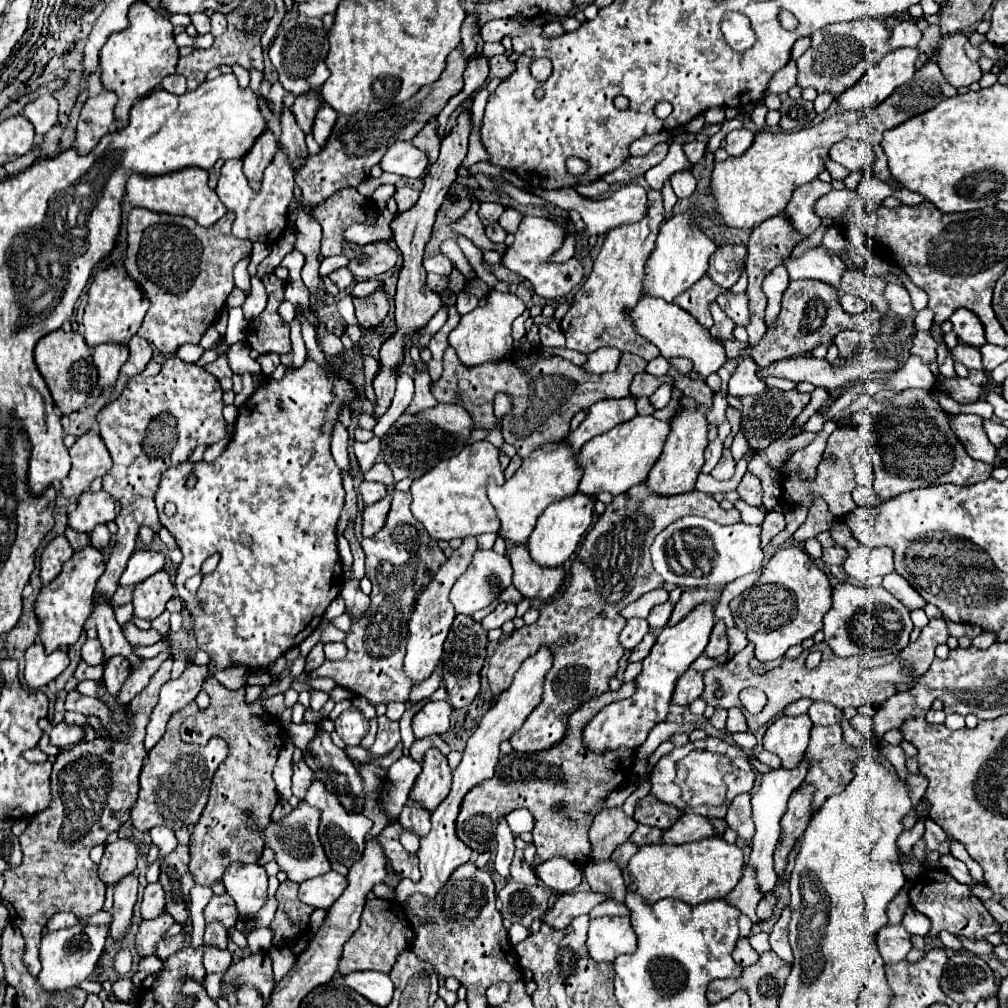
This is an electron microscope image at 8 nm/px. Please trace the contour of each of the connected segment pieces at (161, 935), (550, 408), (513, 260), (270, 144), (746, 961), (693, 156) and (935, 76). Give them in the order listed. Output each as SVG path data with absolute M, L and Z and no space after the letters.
M163 913L151 921L143 921L139 927L139 933L135 937L139 955L155 955L157 943L165 939L165 933L169 931L169 927L173 923L175 923L175 919L169 913Z
M449 347L445 351L443 375L439 381L431 385L431 391L439 403L463 405L471 413L477 429L493 429L497 425L497 419L493 415L493 397L497 391L505 391L513 395L513 411L511 411L513 415L505 417L503 437L505 437L505 443L511 443L517 449L519 457L525 459L531 455L531 451L547 443L559 443L561 437L565 439L569 421L577 411L589 409L593 403L601 399L627 397L631 377L637 373L643 373L645 367L647 367L647 361L643 357L633 353L623 353L617 369L613 373L601 373L601 375L585 373L581 367L561 357L541 359L529 373L519 373L515 359L469 369L461 365L455 351Z
M523 217L515 233L515 243L507 249L507 255L503 257L503 267L527 279L535 287L535 293L545 299L567 297L583 281L585 273L583 273L583 263L577 255L565 263L549 261L563 247L565 239L567 239L567 229L563 223L547 217Z
M267 129L261 137L257 137L253 149L243 157L243 171L253 189L261 187L263 171L273 161L275 151L277 151L277 139L271 133L271 129Z
M745 937L745 939L741 939L741 941L737 943L737 949L735 949L735 953L733 953L733 959L735 959L741 967L749 967L749 965L757 963L759 953L749 945L749 939Z
M689 141L689 143L683 145L683 151L685 151L685 155L689 157L691 163L697 163L705 155L705 143L701 143L701 141Z
M929 59L919 71L915 71L911 81L897 87L893 95L889 95L879 107L871 111L843 111L813 127L799 129L799 131L783 131L783 133L761 131L755 135L755 141L745 155L727 157L727 161L715 165L711 175L711 195L717 203L715 211L725 221L727 227L737 227L737 229L753 229L759 223L779 215L789 203L793 189L807 181L813 181L825 169L823 155L827 155L831 145L835 145L845 137L861 139L869 143L877 157L877 177L883 177L883 181L891 181L893 177L887 169L885 155L881 153L883 131L893 129L899 123L923 111L933 109L935 105L939 105L941 101L953 95L957 95L957 89L945 81L937 63Z

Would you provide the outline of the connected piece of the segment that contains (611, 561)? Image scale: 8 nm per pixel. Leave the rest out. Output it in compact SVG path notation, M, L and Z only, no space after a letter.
M643 481L641 485L635 485L633 489L617 495L613 499L611 505L607 505L605 513L597 519L597 523L593 525L593 529L585 535L581 549L571 565L571 583L569 589L565 589L565 593L553 601L547 601L541 609L539 609L539 619L533 625L525 625L517 631L513 631L513 635L509 635L507 639L499 641L495 655L489 661L489 683L491 683L491 691L493 695L499 695L501 691L505 691L511 681L515 671L521 667L521 661L527 659L529 655L533 655L541 645L549 645L555 653L555 663L553 669L547 673L545 679L545 691L543 691L543 701L537 705L537 709L527 717L527 721L523 723L523 727L519 731L513 733L513 737L509 739L513 745L513 751L519 753L527 753L527 751L541 751L541 749L549 749L549 745L555 745L557 741L561 741L561 737L565 735L565 725L567 719L573 711L577 711L585 701L589 701L589 697L597 697L601 693L605 693L609 689L609 677L615 675L617 671L617 663L623 657L623 647L619 643L619 633L625 627L625 619L619 615L619 611L633 603L635 599L639 599L641 595L663 587L661 577L657 577L657 573L651 567L651 555L649 555L649 547L653 545L653 539L673 521L685 517L685 515L699 515L699 517L707 517L719 525L733 525L737 523L739 511L731 509L725 511L721 509L721 505L713 499L713 495L709 493L701 493L697 489L687 491L687 493L679 493L679 495L655 495L649 487L647 481Z

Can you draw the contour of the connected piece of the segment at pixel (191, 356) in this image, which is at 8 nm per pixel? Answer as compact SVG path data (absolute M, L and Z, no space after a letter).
M184 344L178 348L176 356L187 363L195 363L203 355L205 349L199 344Z

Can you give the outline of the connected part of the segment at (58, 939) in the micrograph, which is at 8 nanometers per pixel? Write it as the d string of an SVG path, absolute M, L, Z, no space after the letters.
M73 925L61 931L49 931L41 939L41 973L37 975L39 985L47 993L59 993L79 987L81 981L89 979L97 967L97 959L103 953L107 941L107 925Z

